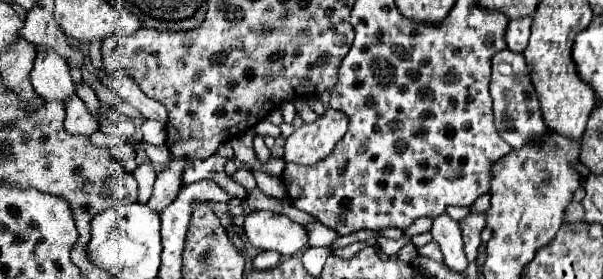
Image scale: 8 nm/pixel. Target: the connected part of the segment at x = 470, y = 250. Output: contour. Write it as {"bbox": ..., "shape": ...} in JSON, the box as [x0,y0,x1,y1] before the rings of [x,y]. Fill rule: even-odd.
{"bbox":[460,214,484,260],"shape":[[[472,214],[472,218],[466,218],[460,222],[460,230],[464,238],[464,252],[468,260],[474,260],[478,254],[482,228],[484,228],[484,214]]]}

